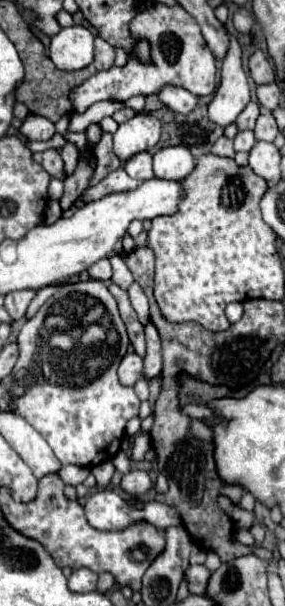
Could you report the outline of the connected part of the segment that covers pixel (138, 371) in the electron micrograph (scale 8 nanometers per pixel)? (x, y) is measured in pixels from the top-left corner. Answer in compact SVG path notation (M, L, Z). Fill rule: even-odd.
M128 352L118 368L118 378L122 384L132 386L142 376L142 358L134 352Z

